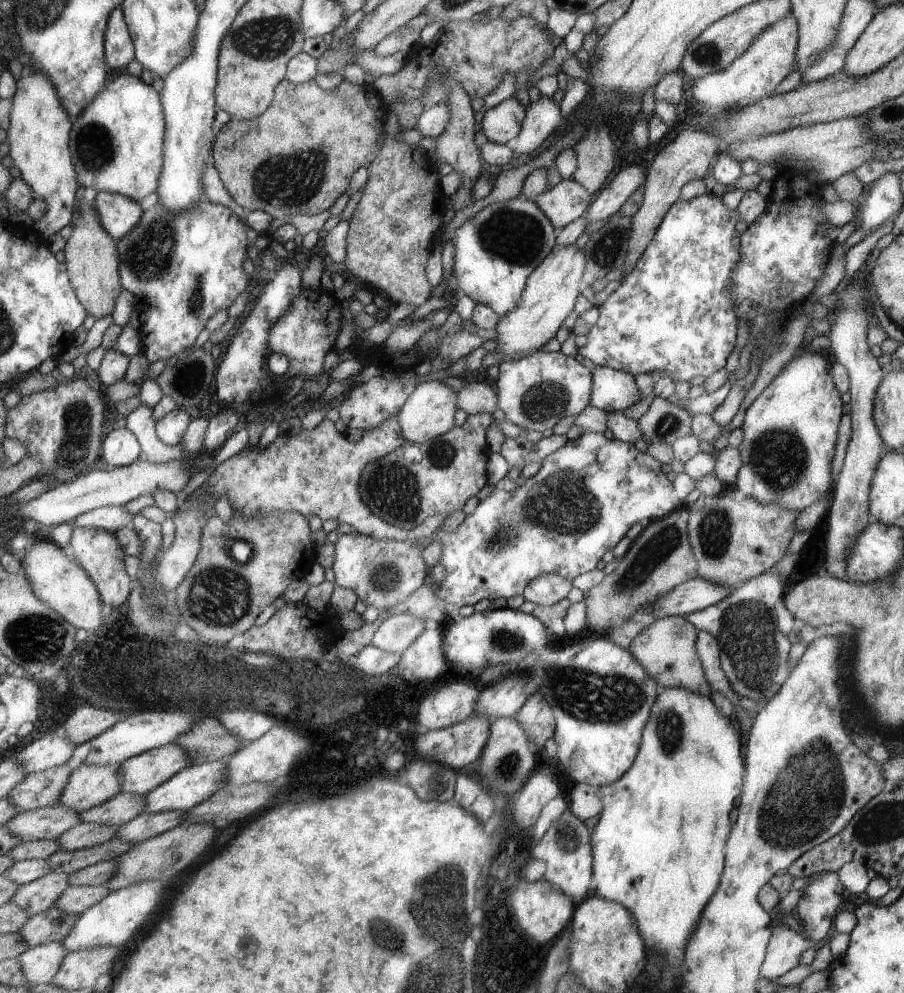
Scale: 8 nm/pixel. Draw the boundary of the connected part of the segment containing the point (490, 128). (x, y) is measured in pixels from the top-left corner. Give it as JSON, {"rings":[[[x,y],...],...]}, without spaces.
{"rings":[[[512,96],[485,112],[481,121],[481,130],[485,133],[488,141],[506,145],[511,138],[520,134],[526,111],[526,107],[518,101],[517,97]]]}

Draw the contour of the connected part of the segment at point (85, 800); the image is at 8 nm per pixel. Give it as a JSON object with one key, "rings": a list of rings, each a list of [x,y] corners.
{"rings":[[[82,764],[71,772],[59,802],[83,814],[110,801],[120,790],[119,765],[101,767]]]}

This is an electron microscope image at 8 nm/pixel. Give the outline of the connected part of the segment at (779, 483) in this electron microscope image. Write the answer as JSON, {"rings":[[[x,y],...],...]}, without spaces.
{"rings":[[[820,352],[795,354],[794,358],[788,362],[785,367],[779,372],[779,374],[772,380],[772,383],[765,388],[765,390],[752,402],[751,406],[744,412],[745,419],[741,424],[743,432],[743,439],[739,446],[739,451],[742,459],[742,466],[737,474],[737,481],[732,489],[734,493],[741,497],[748,497],[759,500],[764,504],[771,504],[775,507],[786,507],[790,511],[796,513],[802,512],[804,508],[808,508],[811,504],[814,504],[816,500],[824,498],[824,496],[831,494],[832,488],[834,488],[834,478],[832,474],[831,466],[834,465],[835,446],[838,444],[839,438],[839,422],[840,418],[843,418],[842,412],[844,412],[844,404],[840,400],[840,393],[838,387],[835,385],[832,372],[830,372],[830,364],[824,356],[820,356]]]}

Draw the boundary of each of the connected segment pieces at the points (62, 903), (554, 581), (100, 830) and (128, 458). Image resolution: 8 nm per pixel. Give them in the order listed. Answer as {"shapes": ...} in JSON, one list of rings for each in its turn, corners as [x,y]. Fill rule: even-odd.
{"shapes":[[[[69,885],[54,907],[69,915],[78,916],[106,898],[108,893],[110,891],[104,885]]],[[[554,573],[541,574],[524,589],[522,596],[536,605],[548,606],[566,599],[568,592],[574,587],[573,579]]],[[[80,822],[71,826],[66,833],[57,838],[57,841],[63,851],[77,851],[112,840],[119,828]]],[[[114,429],[104,438],[104,468],[125,467],[141,457],[140,443],[131,430]]]]}

